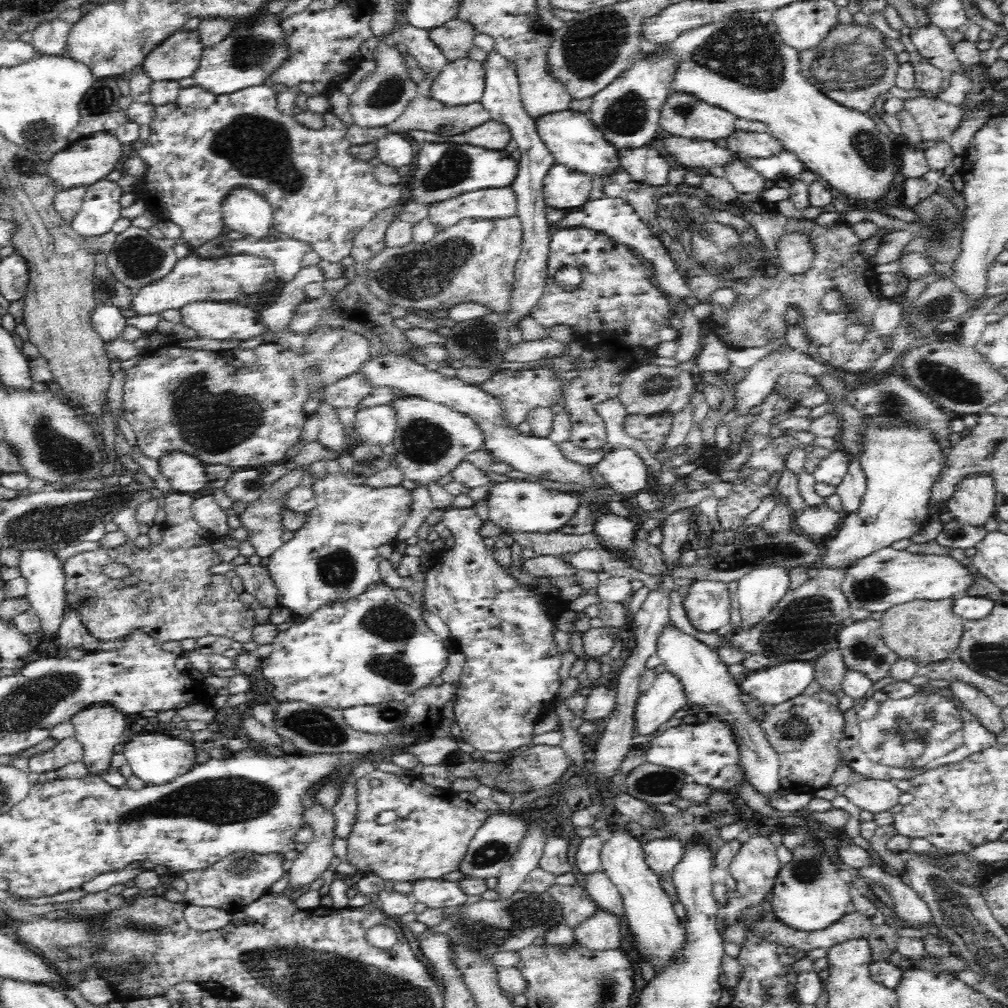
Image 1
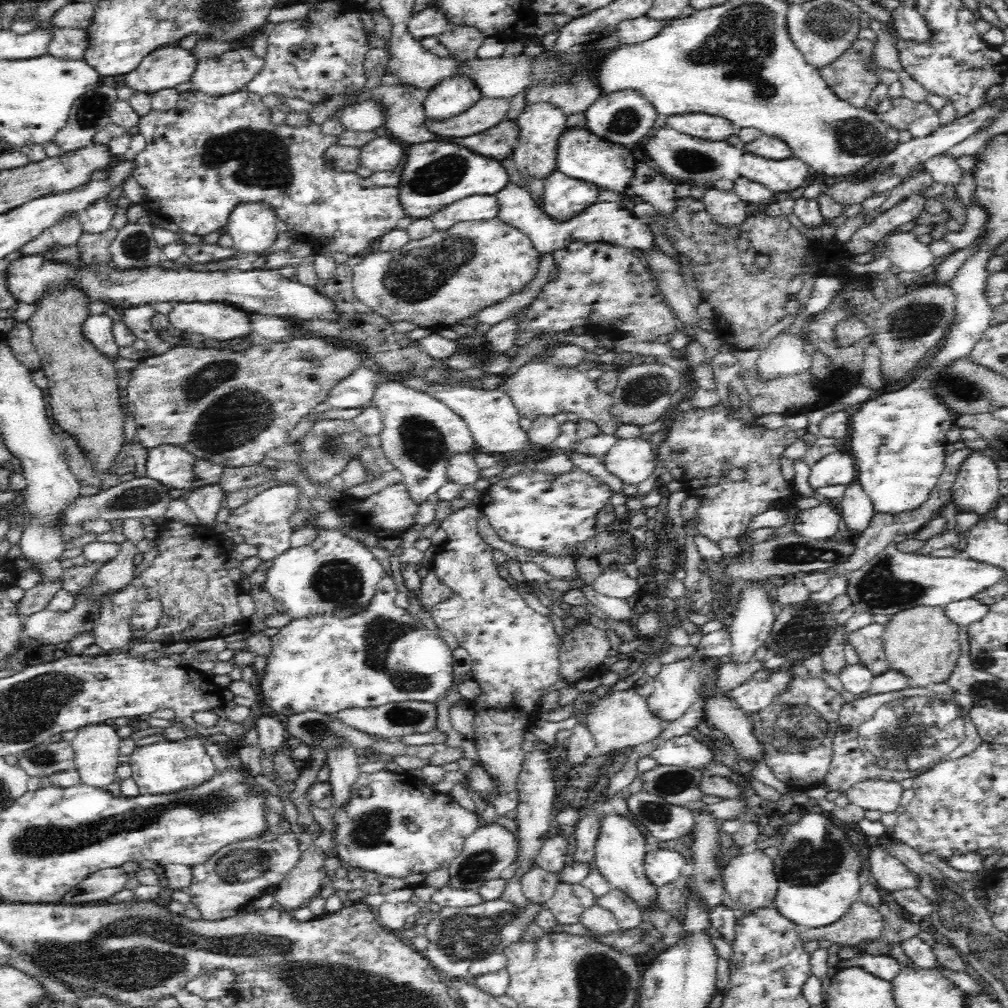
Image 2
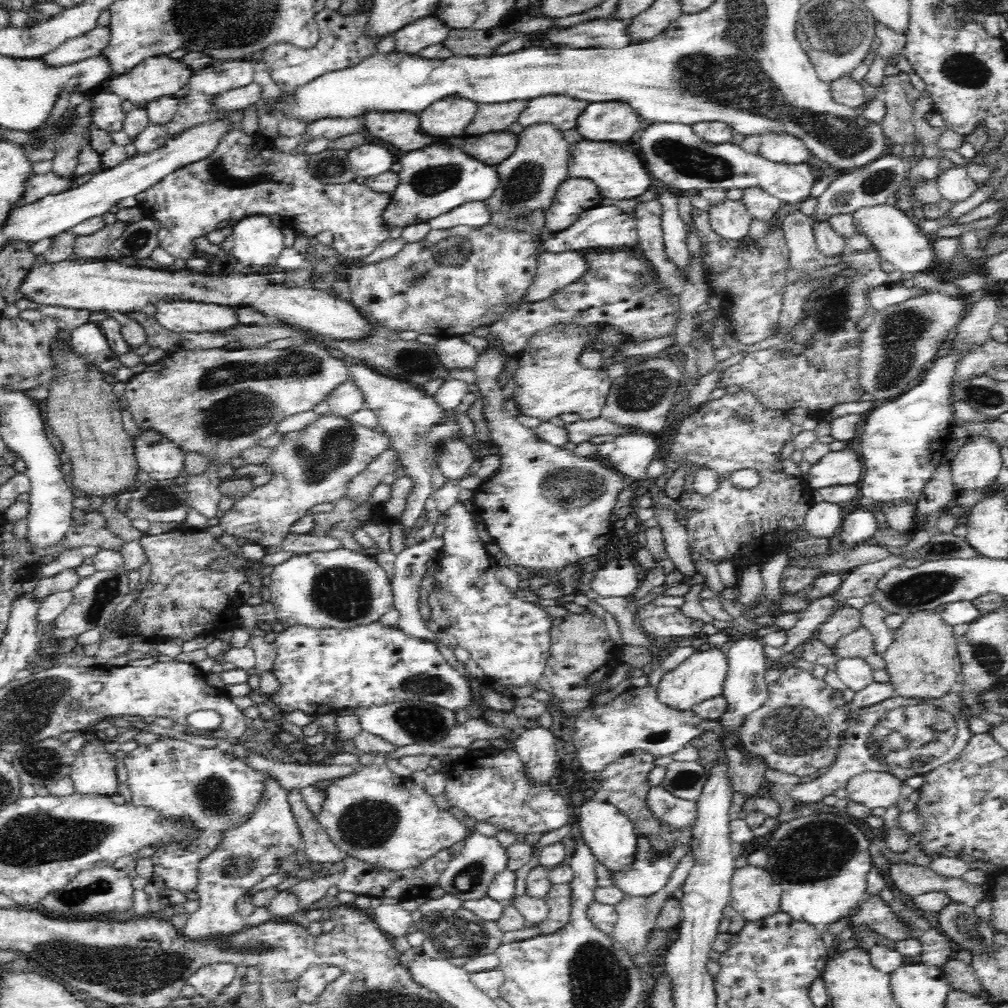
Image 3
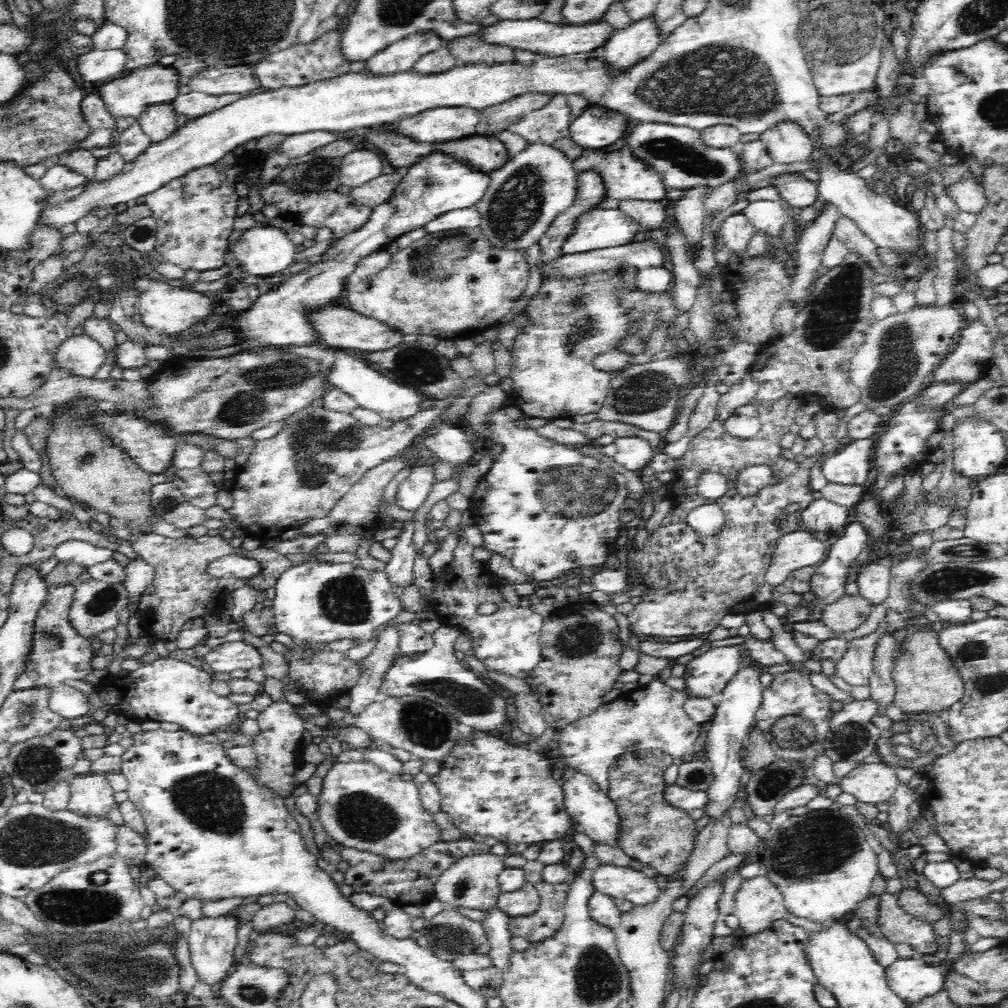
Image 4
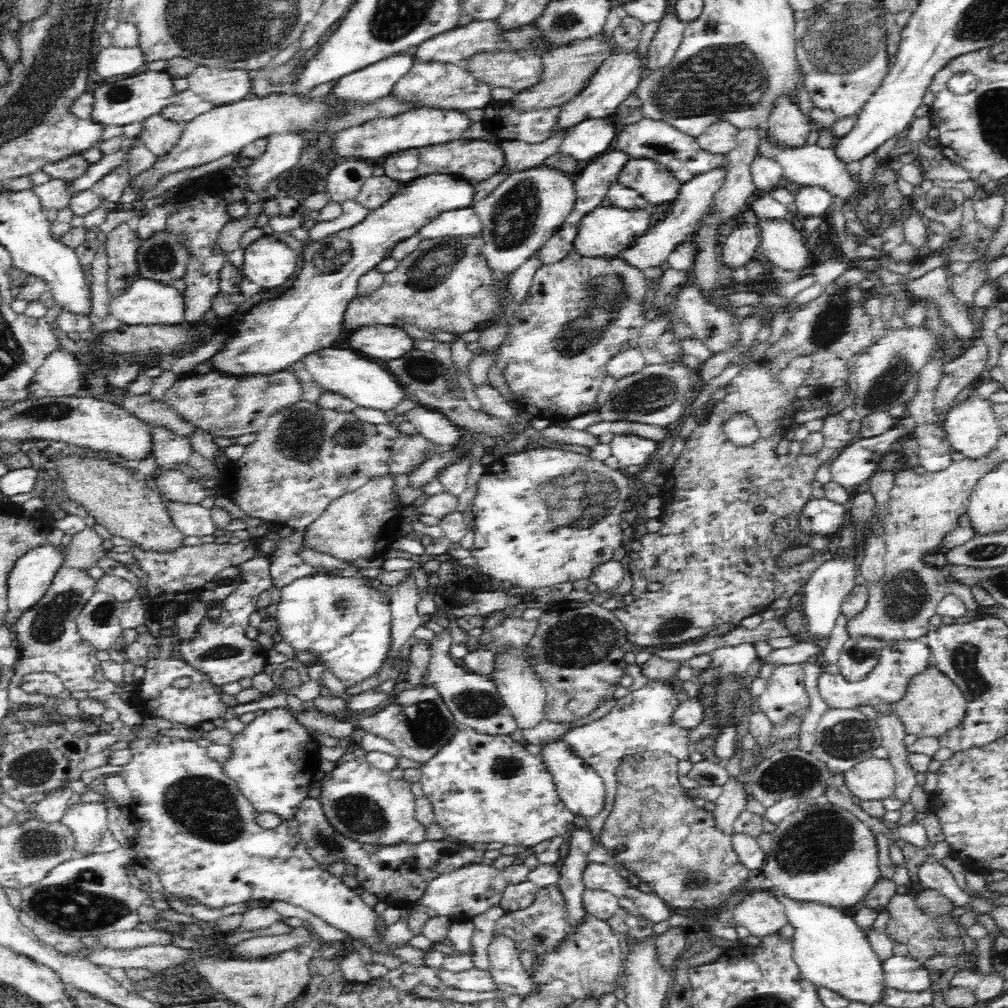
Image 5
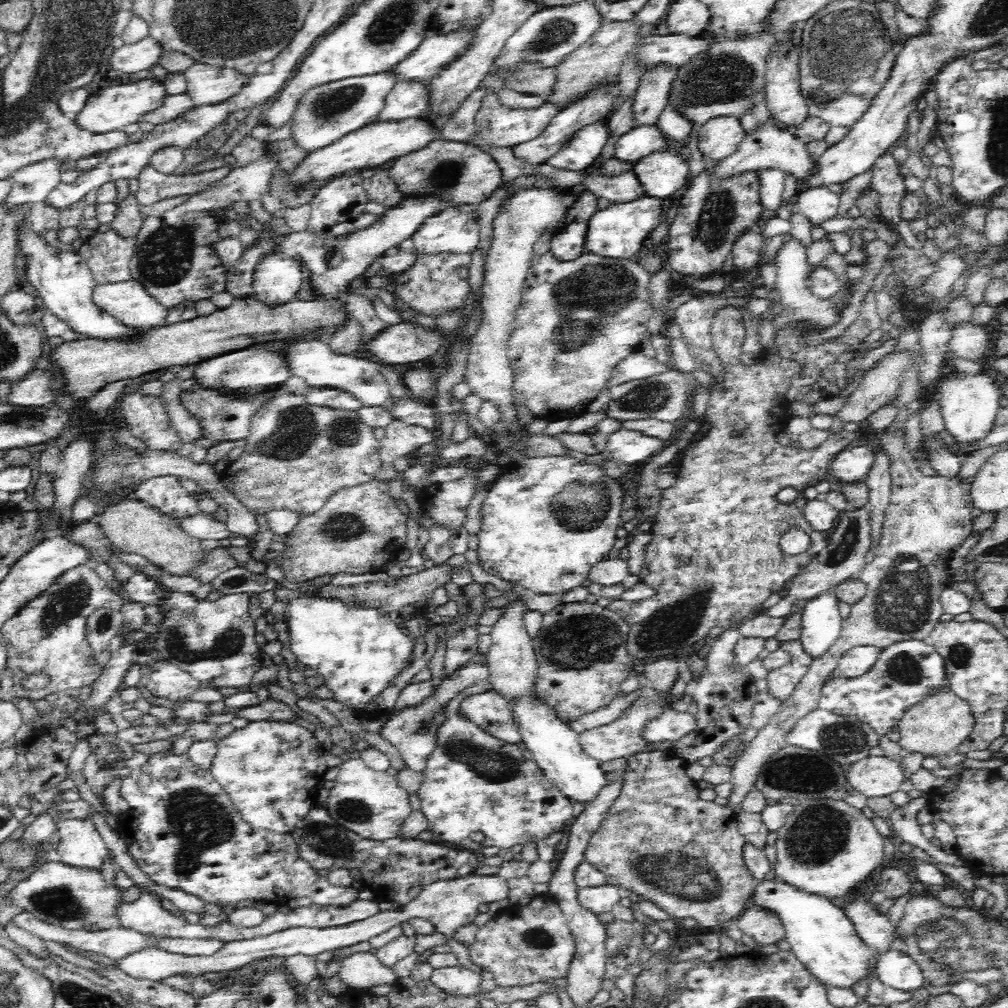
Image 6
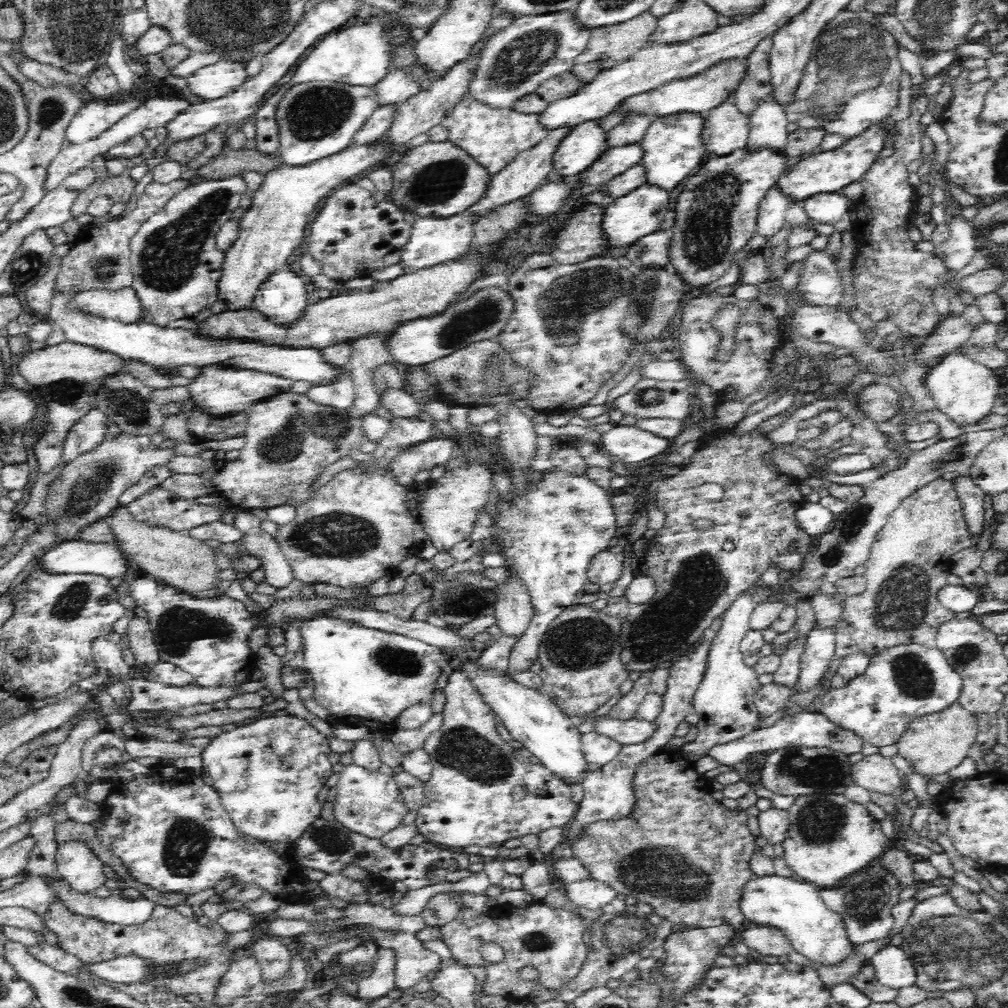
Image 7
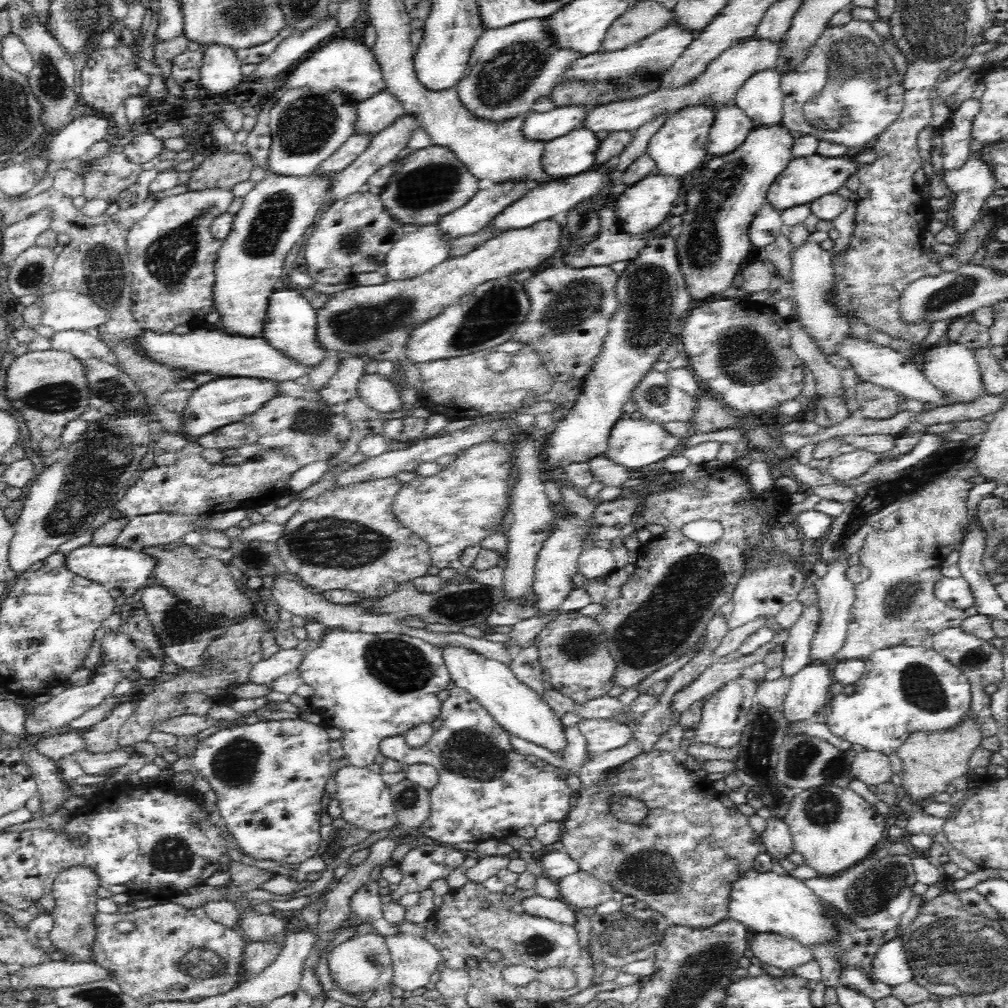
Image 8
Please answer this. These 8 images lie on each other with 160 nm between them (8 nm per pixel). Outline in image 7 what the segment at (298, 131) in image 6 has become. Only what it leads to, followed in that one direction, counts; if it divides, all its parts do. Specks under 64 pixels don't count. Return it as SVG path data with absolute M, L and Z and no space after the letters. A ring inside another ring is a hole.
M320 81L297 84L288 89L279 100L275 112L279 132L279 162L300 168L340 154L377 108L373 88Z

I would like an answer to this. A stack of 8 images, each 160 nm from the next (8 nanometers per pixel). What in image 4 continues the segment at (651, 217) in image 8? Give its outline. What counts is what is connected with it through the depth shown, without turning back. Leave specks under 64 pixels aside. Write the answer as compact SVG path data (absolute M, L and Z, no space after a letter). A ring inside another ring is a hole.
M593 208L578 217L573 233L566 238L564 254L622 246L643 234L640 223L619 208Z

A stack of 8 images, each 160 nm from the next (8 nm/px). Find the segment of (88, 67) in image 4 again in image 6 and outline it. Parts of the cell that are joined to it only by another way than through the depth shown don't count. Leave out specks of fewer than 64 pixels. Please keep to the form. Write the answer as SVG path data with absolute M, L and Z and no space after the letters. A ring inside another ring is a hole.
M148 35L136 44L125 44L114 50L109 62L113 70L127 74L138 73L157 64L162 51L162 45Z

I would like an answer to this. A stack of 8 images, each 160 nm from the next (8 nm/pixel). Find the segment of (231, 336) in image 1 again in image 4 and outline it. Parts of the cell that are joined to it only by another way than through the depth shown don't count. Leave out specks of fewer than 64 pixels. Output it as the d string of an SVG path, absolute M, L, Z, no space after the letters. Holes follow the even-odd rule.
M140 278L138 282L138 302L134 306L134 313L140 316L142 325L170 336L178 336L183 331L190 329L192 326L204 323L215 314L214 304L212 301L200 292L191 292L182 288L174 288L166 282L160 280L148 280Z

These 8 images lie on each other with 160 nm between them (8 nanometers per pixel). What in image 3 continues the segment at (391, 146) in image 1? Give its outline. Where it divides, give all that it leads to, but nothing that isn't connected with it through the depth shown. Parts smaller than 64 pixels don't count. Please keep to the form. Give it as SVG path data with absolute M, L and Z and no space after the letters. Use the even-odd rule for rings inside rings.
M366 142L348 151L349 168L355 178L378 176L390 170L394 163L394 154L393 150L384 145Z

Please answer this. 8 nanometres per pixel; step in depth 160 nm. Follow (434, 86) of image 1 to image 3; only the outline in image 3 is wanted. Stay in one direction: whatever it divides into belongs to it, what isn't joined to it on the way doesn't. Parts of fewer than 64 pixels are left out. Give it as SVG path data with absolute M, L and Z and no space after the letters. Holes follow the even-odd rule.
M446 98L418 115L420 130L428 136L462 137L476 112L478 107L474 102L465 98Z

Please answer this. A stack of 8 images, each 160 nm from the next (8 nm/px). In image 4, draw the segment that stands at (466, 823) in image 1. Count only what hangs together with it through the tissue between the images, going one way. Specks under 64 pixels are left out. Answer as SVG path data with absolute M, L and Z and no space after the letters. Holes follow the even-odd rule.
M366 760L333 764L324 778L317 814L335 842L386 858L408 858L441 841L440 828L433 815L422 808L417 785Z

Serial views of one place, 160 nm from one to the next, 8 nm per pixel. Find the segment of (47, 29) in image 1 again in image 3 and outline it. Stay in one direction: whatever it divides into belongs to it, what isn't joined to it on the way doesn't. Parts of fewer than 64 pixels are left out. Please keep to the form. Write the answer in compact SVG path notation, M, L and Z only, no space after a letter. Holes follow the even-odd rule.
M98 25L94 30L86 32L74 40L64 42L48 54L41 56L48 66L64 66L73 62L84 60L89 56L102 53L112 38L110 27Z

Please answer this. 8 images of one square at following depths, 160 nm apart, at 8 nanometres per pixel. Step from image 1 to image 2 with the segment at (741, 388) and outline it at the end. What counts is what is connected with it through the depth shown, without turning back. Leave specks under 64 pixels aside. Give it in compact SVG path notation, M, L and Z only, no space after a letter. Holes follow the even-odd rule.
M784 328L778 336L770 341L756 362L760 377L771 379L808 371L812 359L804 351L806 344L808 343L803 336L792 334L790 328Z

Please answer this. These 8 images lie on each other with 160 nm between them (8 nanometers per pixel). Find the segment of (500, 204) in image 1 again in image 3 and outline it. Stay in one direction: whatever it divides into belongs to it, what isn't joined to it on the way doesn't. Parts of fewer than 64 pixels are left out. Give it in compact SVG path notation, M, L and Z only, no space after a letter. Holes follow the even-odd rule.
M485 201L468 202L458 206L448 214L442 214L429 220L429 225L434 230L447 229L455 226L469 226L470 228L480 228L484 224L489 224L489 208Z

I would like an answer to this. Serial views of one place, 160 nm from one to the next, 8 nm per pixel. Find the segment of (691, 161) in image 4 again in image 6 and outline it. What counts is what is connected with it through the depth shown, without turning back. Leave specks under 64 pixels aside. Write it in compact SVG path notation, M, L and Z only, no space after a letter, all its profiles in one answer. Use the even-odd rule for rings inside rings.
M644 126L644 128L631 128L628 134L620 136L613 151L609 155L613 155L620 162L628 164L638 164L642 158L648 156L653 150L659 149L665 145L666 131L660 130L652 126Z

